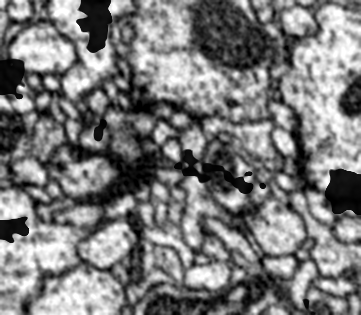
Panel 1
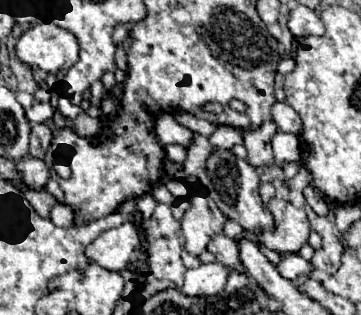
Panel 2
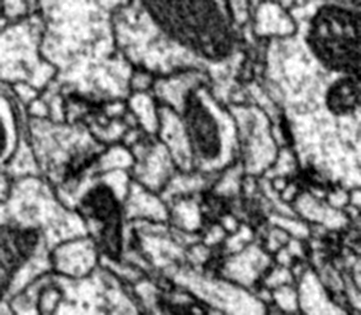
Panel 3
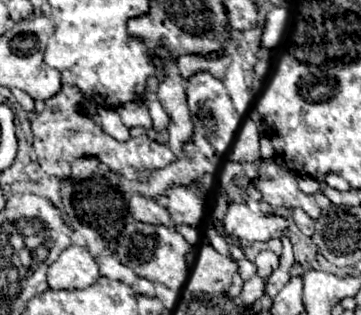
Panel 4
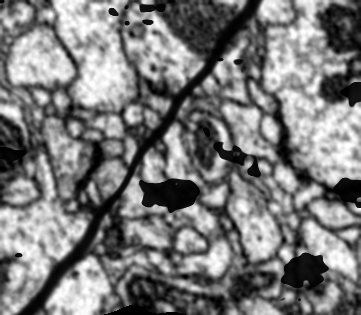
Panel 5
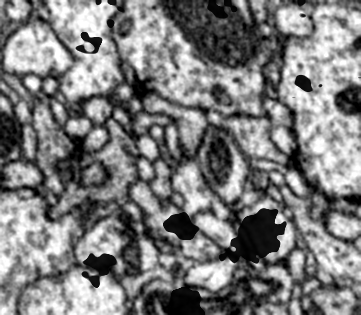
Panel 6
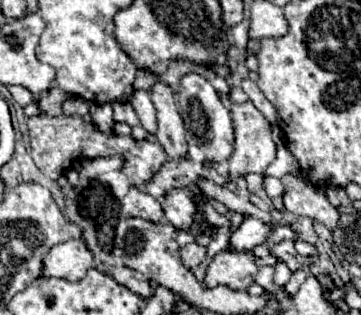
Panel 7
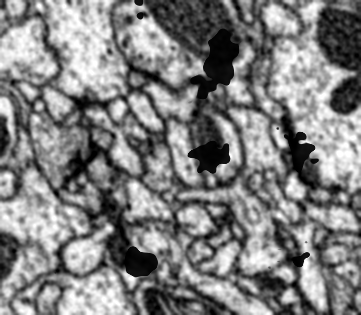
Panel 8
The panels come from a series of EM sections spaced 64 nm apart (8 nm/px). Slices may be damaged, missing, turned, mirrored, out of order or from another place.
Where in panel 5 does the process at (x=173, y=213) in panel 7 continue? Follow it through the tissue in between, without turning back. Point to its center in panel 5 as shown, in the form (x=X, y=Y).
(x=193, y=213)

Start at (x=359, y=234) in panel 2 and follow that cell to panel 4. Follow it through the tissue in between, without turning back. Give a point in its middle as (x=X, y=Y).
(x=278, y=184)

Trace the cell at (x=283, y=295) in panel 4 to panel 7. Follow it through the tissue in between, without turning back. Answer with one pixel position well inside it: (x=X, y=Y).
(x=311, y=306)

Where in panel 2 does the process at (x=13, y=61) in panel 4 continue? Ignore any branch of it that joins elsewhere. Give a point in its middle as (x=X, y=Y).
(x=44, y=46)

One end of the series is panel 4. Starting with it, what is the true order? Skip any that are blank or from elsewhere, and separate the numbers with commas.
4, 7, 3, 8, 5, 6, 1, 2

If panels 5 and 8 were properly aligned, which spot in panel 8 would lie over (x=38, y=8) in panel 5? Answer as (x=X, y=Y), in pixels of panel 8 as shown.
(x=31, y=2)

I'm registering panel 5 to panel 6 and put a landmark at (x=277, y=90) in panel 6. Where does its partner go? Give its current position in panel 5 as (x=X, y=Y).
(x=266, y=80)

